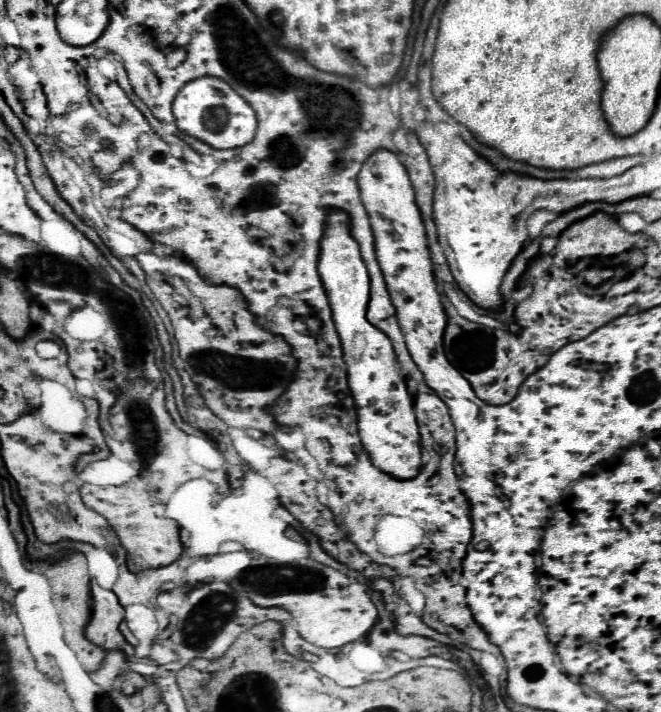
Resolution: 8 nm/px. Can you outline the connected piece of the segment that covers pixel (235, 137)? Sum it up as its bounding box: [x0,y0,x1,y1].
[174,77,256,149]

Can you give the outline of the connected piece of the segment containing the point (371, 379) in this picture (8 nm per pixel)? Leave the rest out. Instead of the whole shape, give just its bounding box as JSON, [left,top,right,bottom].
[320,209,420,479]

